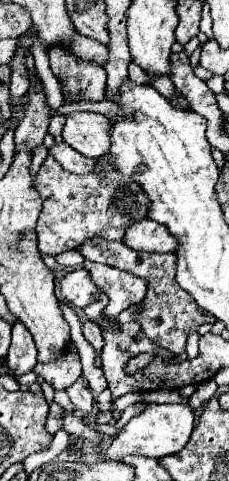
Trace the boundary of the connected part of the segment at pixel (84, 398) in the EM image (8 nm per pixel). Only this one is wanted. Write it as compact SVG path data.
M78 378L78 380L72 384L72 388L68 388L66 392L68 392L68 396L70 396L70 402L72 402L78 410L82 410L82 412L90 412L90 410L92 410L92 400L94 400L94 396L92 396L90 388L84 384L82 378Z

